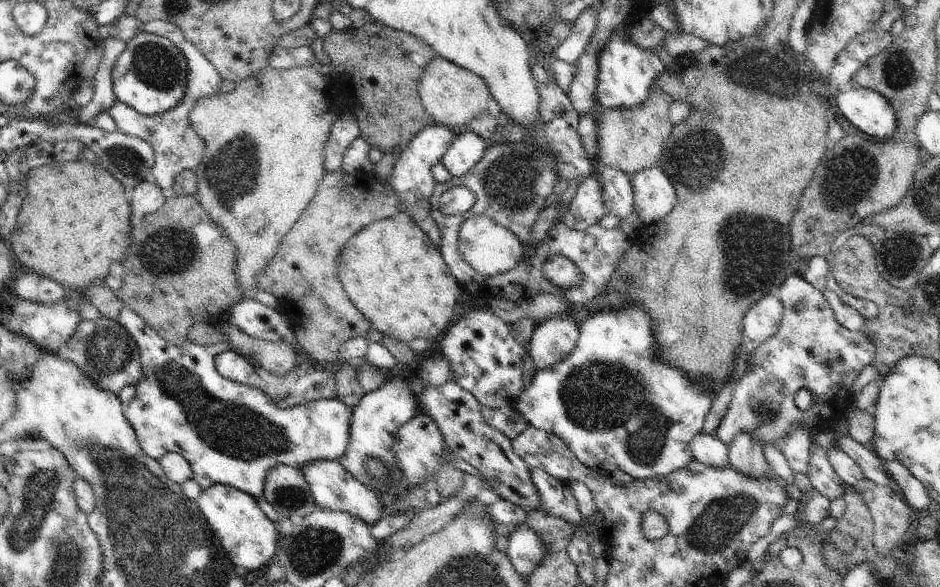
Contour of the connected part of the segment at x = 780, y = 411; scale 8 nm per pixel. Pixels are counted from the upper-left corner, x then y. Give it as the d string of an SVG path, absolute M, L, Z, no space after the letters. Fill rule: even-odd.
M790 274L776 294L783 304L779 331L752 352L753 366L736 385L715 436L729 445L741 430L745 430L756 435L765 448L768 443L781 445L783 438L794 430L795 422L802 422L809 428L812 440L805 474L815 492L834 500L843 496L846 484L832 470L825 449L813 442L813 436L832 430L848 414L854 402L850 387L860 372L874 360L876 346L862 331L844 328L836 320L827 297L806 282L804 277ZM801 388L810 391L814 398L805 411L794 403Z

